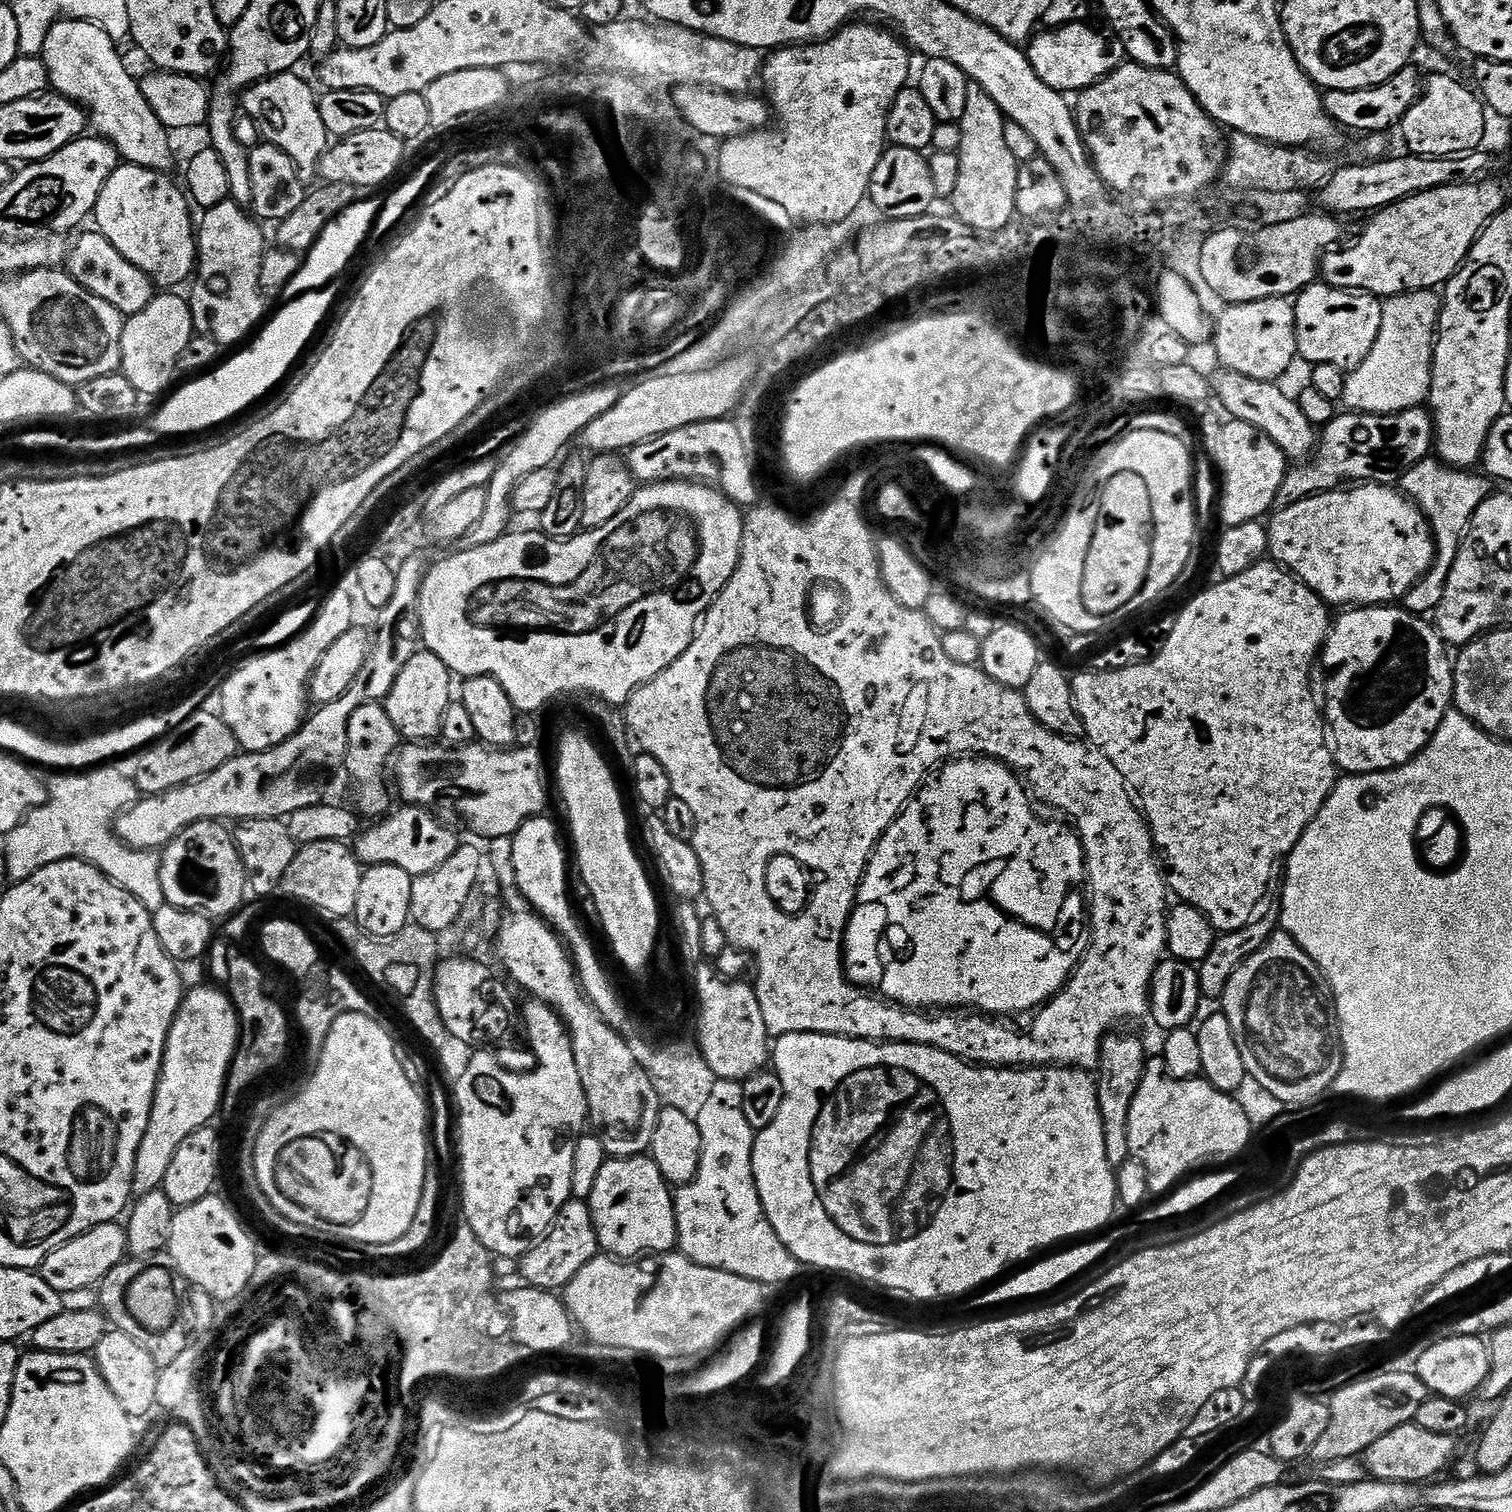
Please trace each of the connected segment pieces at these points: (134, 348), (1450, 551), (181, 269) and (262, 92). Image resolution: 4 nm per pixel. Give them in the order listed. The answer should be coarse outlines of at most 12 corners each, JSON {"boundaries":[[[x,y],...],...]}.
{"boundaries":[[[153,295],[124,321],[120,367],[167,393],[194,337],[191,303]],[[1439,458],[1399,477],[1423,512],[1436,558],[1404,596],[1404,611],[1432,614],[1489,481]],[[121,163],[95,227],[172,290],[198,264],[189,197],[167,171]],[[295,71],[253,84],[247,115],[301,173],[330,147],[317,93]]]}

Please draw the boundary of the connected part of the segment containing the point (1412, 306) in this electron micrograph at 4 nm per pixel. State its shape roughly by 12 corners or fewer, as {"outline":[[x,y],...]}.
{"outline":[[1389,296],[1382,330],[1347,373],[1345,409],[1421,407],[1441,297]]}

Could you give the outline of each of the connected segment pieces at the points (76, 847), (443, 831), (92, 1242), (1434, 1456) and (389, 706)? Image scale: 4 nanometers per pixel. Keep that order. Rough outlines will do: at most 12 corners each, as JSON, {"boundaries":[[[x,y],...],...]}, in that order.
{"boundaries":[[[116,766],[47,781],[3,837],[9,881],[84,860],[151,913],[160,856],[114,831],[138,799]],[[404,806],[355,837],[361,865],[415,878],[456,853],[456,832]],[[119,1223],[58,1246],[38,1274],[58,1293],[99,1285],[125,1263]],[[1403,1424],[1366,1453],[1371,1479],[1428,1482],[1456,1452],[1452,1436]],[[416,651],[383,705],[405,741],[432,742],[454,700],[446,662]]]}

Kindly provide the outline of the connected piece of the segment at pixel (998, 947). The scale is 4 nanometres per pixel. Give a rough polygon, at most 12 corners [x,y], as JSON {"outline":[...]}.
{"outline":[[991,758],[876,843],[853,984],[1031,1013],[1088,946],[1084,846]]}

